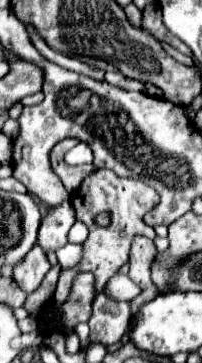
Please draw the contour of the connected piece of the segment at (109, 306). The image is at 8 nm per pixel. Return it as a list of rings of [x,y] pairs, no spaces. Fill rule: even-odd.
[[[103,293],[97,295],[93,301],[93,315],[89,319],[91,335],[89,345],[101,343],[105,347],[117,343],[129,329],[131,323],[131,305],[129,303],[117,303],[107,299]]]

